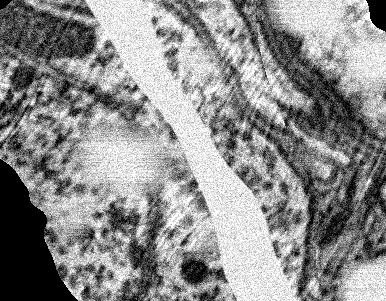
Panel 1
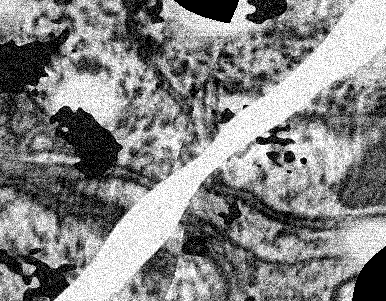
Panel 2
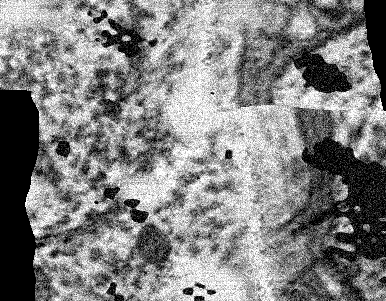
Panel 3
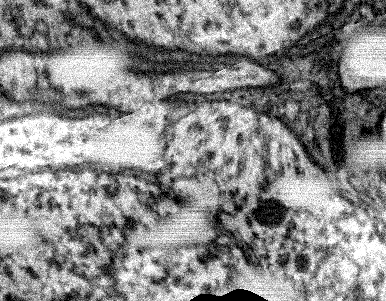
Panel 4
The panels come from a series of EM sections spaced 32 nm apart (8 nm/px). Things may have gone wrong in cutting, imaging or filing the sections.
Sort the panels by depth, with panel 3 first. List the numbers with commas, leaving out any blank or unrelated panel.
3, 4, 1, 2

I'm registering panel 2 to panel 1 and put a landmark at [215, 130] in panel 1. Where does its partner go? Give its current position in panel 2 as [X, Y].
[165, 147]

